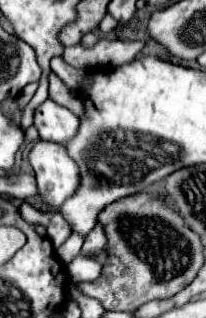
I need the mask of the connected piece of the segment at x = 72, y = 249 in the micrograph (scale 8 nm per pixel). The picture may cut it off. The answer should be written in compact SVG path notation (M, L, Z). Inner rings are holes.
M78 233L72 234L59 249L56 250L57 257L64 265L67 265L72 259L81 252L84 243L84 237Z

